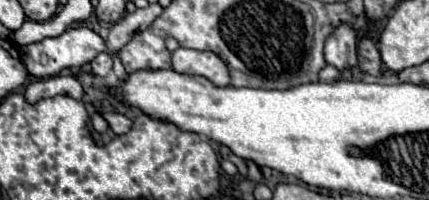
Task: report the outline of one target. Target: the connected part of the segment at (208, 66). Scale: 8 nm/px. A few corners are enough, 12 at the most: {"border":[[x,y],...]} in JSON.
{"border":[[173,52],[173,70],[229,86],[227,64],[215,52]]}

